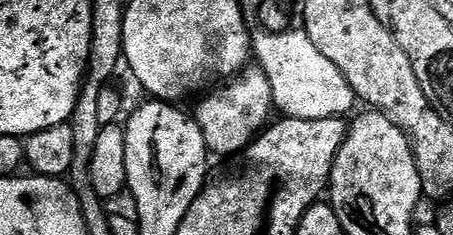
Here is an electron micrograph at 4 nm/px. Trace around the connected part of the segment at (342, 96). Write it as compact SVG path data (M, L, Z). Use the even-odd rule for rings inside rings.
M258 24L251 29L253 57L269 79L274 108L278 112L280 109L283 117L297 119L329 119L347 115L357 105L353 87L349 87L345 75L341 75L341 71L337 71L337 67L333 67L317 47L313 47L313 39L309 39L306 31L295 32L267 33L265 27Z

